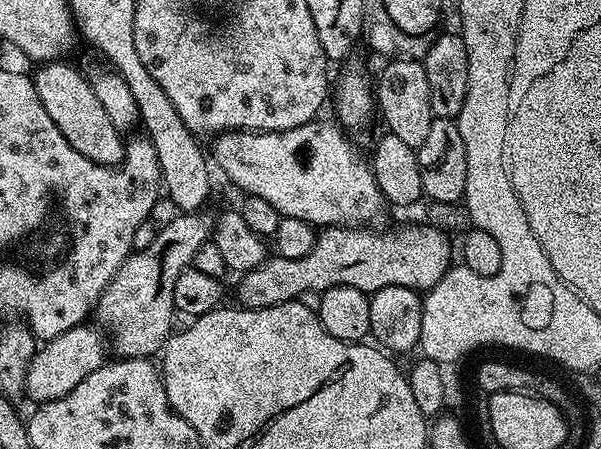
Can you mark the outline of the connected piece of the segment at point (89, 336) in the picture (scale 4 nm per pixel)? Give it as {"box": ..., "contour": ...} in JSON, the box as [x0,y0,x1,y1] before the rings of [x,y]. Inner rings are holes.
{"box":[25,323,107,402],"contour":[[[89,323],[77,324],[72,330],[45,341],[35,351],[26,375],[25,395],[27,397],[31,396],[34,402],[64,398],[68,390],[76,390],[76,386],[80,386],[80,382],[84,382],[88,374],[92,374],[99,366],[107,363],[107,337],[97,327],[94,327],[95,329],[90,327]]]}

